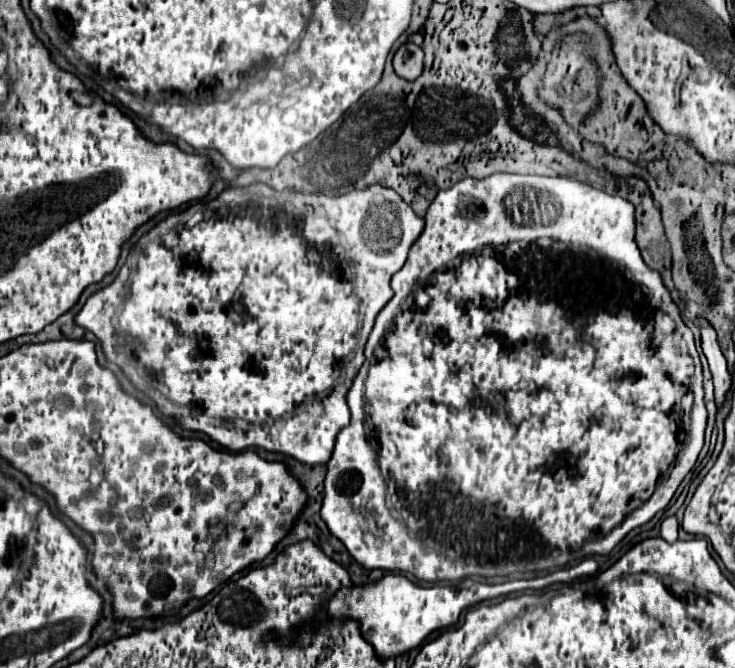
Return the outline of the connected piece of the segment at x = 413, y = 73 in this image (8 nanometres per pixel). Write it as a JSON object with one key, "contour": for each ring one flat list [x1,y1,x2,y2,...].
{"contour":[[407,42,403,44,395,58,393,58,393,68,395,68,395,74,401,76,403,80,417,80,423,72,423,48,413,44,413,42]]}

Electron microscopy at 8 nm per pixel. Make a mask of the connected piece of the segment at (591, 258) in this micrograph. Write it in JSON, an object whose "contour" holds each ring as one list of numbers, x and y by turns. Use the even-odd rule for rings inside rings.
{"contour":[[497,172,497,174,491,174,491,176,485,176,485,178,463,178,463,180,459,180,459,182,457,182,457,184,455,184,455,186,451,186,451,188,447,188,447,190,439,190,439,192,437,192,437,196,435,196,435,200,433,200,433,202,431,202,431,206,429,206,429,210,427,210,427,214,425,214,425,230,423,230,423,232,421,232,421,236,419,236,419,238,417,238,417,240,415,240,415,244,413,244,413,246,411,246,411,252,409,252,409,258,407,258,407,264,405,264,405,266,403,266,403,268,401,268,401,270,399,270,399,272,397,272,397,274,395,274,395,276,393,276,393,280,391,280,391,286,393,286,393,290,395,290,395,296,393,296,393,298,391,298,391,300,389,300,389,302,387,302,387,306,385,306,385,308,383,308,383,310,381,310,381,312,379,312,379,316,377,316,377,320,375,320,375,328,373,328,373,332,371,332,371,336,369,336,369,338,368,338,368,341,367,341,367,343,366,343,366,345,365,345,365,349,364,349,364,354,365,354,365,358,366,358,366,359,365,359,365,362,364,362,364,363,363,363,363,365,362,365,362,366,361,366,361,370,359,370,359,374,357,374,357,378,355,378,355,380,353,380,353,386,351,386,351,390,349,390,349,394,347,394,347,404,349,404,349,408,351,408,351,424,349,424,349,426,345,426,345,428,343,428,343,430,341,430,341,432,339,432,339,434,337,434,337,440,335,440,335,448,333,448,333,456,331,456,331,460,329,460,329,462,327,462,327,464,326,464,326,466,327,466,327,473,326,473,326,476,325,476,325,480,324,480,324,496,323,496,323,501,322,501,322,506,321,506,321,518,323,518,323,520,325,520,325,524,327,524,327,528,329,528,329,532,331,532,331,534,333,534,333,536,335,536,335,538,339,538,339,540,341,540,341,542,343,542,343,544,345,544,345,546,347,546,347,550,349,550,349,554,351,554,351,556,353,556,353,558,355,558,355,560,357,560,357,562,359,562,359,564,361,564,361,566,365,566,365,568,381,568,381,570,393,570,393,572,399,572,399,570,401,570,401,572,409,572,409,574,413,574,413,576,415,576,415,578,419,578,419,580,427,580,427,582,435,582,435,580,459,580,459,578,465,578,465,576,467,576,467,574,469,574,469,566,467,566,467,564,475,564,475,574,477,574,477,576,505,576,505,574,513,574,513,572,529,572,529,570,531,570,531,572,535,572,535,570,547,570,547,568,561,568,561,566,565,566,565,564,567,564,567,562,571,562,571,560,577,560,577,558,583,558,583,544,587,544,587,542,591,542,591,540,599,540,599,538,601,538,601,536,605,536,605,534,607,534,607,532,611,532,611,550,613,550,613,548,615,548,615,546,617,546,617,544,619,544,619,542,621,542,621,540,623,540,623,538,625,538,625,534,627,534,627,532,629,532,629,530,633,530,633,528,637,528,637,526,643,526,643,524,645,524,645,522,649,522,649,520,651,520,651,518,653,518,653,516,655,516,655,514,657,514,657,512,659,512,659,510,663,510,663,508,665,508,665,506,667,506,667,504,669,504,669,502,671,502,671,498,673,498,673,494,675,494,675,490,677,490,677,486,679,486,679,484,681,484,681,480,683,480,683,478,685,478,685,476,687,476,687,472,689,472,689,470,691,470,691,468,693,468,693,466,695,466,695,462,697,462,697,456,699,456,699,452,701,452,701,448,703,448,703,440,705,440,705,422,707,422,707,410,705,410,705,404,703,404,703,388,697,388,697,386,699,386,699,384,701,384,701,362,699,362,699,356,697,356,697,352,695,352,695,346,693,346,693,334,677,334,677,330,675,330,675,338,677,338,677,340,675,340,675,348,673,348,673,350,671,350,671,348,661,348,661,346,659,346,659,348,657,348,657,346,655,346,655,342,653,342,653,334,655,334,655,309,660,309,660,308,661,308,661,307,660,307,660,306,661,306,661,304,659,304,659,302,657,302,657,300,655,300,655,296,651,296,651,292,649,292,649,293,647,293,647,292,646,292,646,290,644,290,644,292,643,292,643,288,641,288,641,284,639,284,639,282,637,282,637,280,635,280,635,278,633,278,633,274,631,274,631,272,635,272,635,252,639,252,639,248,637,248,637,244,635,244,635,214,633,214,633,204,631,204,631,202,627,202,627,200,623,200,623,198,621,198,621,196,611,196,611,194,607,194,607,192,603,192,603,190,599,190,599,188,593,188,593,186,589,186,589,184,585,184,585,182,579,182,579,180,573,180,573,178,543,178,543,176,523,176,523,174,511,174,511,172],[581,268,589,268,589,272,587,272,587,276,583,276,583,272,581,272],[394,318,395,318,395,326,393,326,393,330,391,330,391,332,389,332,389,334,387,334,387,336,385,336,385,334,386,334,386,328,388,328,388,327,389,327,389,326,391,326,391,325,392,325,392,323,393,323,393,320,394,320],[384,336,385,336,385,346,383,346,383,348,385,348,385,352,383,352,383,354,385,354,385,356,381,356,381,354,377,354,377,356,374,356,374,350,375,350,375,349,376,349,376,348,377,348,377,347,378,347,378,346,380,346,380,345,381,345,381,342,382,342,382,341,383,341,383,340,384,340],[365,412,367,412,367,414,369,414,369,422,371,422,371,424,373,424,373,438,375,438,375,444,377,444,377,450,373,450,373,448,371,448,371,444,369,444,369,434,367,434,367,432,365,432,365,420,367,420,367,414,365,414],[507,462,513,462,513,464,519,464,519,466,509,466,509,468,507,468,507,466,495,466,495,464,507,464],[381,472,383,472,383,476,385,476,385,480,391,480,391,482,393,482,393,484,395,484,395,488,403,488,403,492,407,492,407,506,397,506,397,508,395,508,395,516,397,516,397,518,399,518,399,520,403,520,403,522,405,522,405,526,407,526,407,530,409,530,409,534,411,534,411,536,413,536,413,538,411,538,411,536,409,536,409,534,407,534,407,536,405,536,405,542,381,542,381,544,377,544,377,540,375,540,375,536,373,536,373,542,369,542,369,532,367,532,367,531,368,531,368,530,366,530,366,528,367,528,367,525,366,525,366,521,365,521,365,518,364,518,364,516,363,516,363,515,362,515,362,514,361,514,361,513,359,513,359,512,355,512,355,504,357,504,357,500,361,500,361,498,363,498,363,496,371,496,371,494,373,494,373,492,375,492,375,478,381,478],[424,540,427,540,427,548,443,548,443,554,445,554,445,556,449,556,449,558,451,558,451,560,449,560,449,558,445,558,445,556,443,556,443,554,429,554,429,552,425,552,425,548,423,548,423,545,424,545]]}

